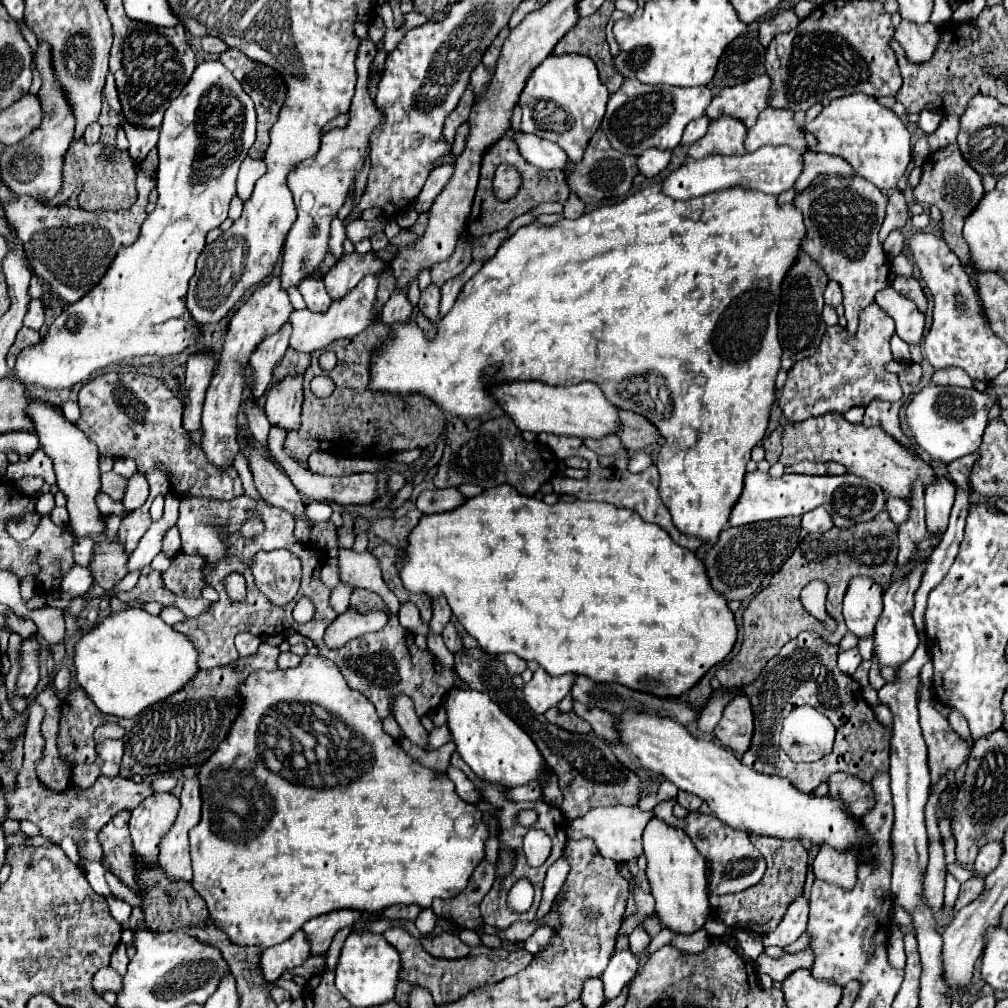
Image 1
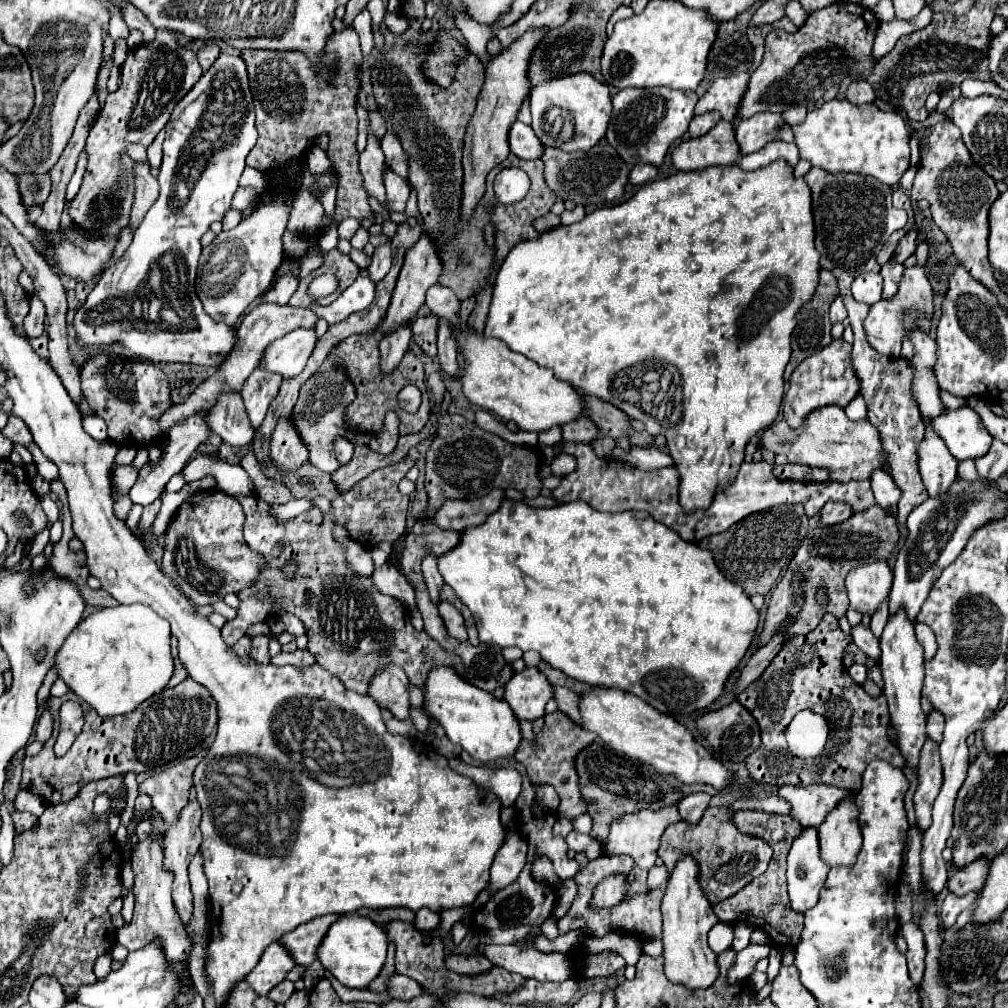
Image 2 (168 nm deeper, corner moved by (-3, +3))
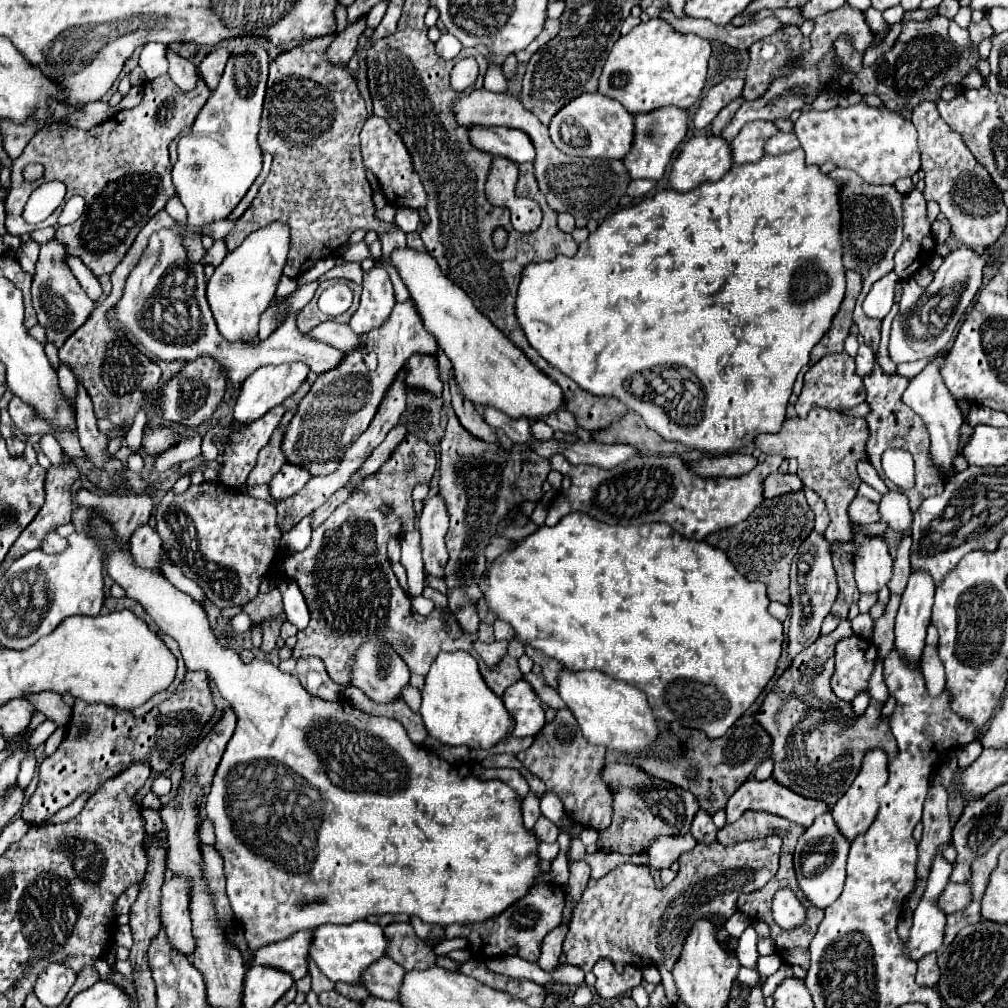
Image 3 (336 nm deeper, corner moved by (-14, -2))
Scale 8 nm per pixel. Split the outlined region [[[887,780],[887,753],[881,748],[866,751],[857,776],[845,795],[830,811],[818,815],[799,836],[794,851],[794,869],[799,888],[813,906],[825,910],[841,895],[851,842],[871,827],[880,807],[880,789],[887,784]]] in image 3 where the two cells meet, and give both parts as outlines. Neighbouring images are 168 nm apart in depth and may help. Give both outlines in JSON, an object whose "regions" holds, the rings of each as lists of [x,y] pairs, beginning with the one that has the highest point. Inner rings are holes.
{"regions":[[[[873,748],[866,751],[853,783],[851,783],[849,789],[847,789],[845,795],[843,795],[830,810],[835,824],[837,824],[843,836],[847,837],[848,841],[853,842],[855,837],[867,832],[867,829],[871,827],[880,807],[880,789],[887,784],[887,780],[887,753],[881,748]]],[[[830,811],[818,815],[813,824],[807,826],[799,836],[794,851],[794,869],[799,888],[813,906],[825,910],[841,895],[850,846],[851,842],[840,832]]]]}

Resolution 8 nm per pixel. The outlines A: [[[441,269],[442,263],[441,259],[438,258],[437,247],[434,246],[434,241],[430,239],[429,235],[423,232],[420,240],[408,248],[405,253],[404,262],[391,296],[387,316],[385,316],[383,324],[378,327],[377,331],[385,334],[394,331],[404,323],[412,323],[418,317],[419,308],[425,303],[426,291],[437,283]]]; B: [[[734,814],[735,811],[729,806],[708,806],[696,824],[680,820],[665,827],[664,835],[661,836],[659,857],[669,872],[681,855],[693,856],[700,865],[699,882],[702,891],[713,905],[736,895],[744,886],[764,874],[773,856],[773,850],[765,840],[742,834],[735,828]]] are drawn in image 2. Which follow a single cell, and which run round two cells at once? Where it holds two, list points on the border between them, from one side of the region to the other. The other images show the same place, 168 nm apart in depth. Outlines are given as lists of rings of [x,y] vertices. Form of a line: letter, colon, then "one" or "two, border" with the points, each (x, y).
A: one
B: one

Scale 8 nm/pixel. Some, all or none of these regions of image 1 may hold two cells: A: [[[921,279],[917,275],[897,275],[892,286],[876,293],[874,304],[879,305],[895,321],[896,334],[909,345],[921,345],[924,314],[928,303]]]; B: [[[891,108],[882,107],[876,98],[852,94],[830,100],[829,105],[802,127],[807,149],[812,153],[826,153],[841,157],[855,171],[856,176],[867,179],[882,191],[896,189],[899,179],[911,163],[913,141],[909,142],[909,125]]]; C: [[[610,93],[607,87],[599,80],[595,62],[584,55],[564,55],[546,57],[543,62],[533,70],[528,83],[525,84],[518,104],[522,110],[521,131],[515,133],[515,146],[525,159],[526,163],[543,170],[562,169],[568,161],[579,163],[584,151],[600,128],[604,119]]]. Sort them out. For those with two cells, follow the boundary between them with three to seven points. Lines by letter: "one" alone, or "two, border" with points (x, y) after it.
A: two, border (892, 286), (897, 292), (910, 299), (923, 314)
B: one
C: two, border (521, 130), (554, 142), (570, 160)

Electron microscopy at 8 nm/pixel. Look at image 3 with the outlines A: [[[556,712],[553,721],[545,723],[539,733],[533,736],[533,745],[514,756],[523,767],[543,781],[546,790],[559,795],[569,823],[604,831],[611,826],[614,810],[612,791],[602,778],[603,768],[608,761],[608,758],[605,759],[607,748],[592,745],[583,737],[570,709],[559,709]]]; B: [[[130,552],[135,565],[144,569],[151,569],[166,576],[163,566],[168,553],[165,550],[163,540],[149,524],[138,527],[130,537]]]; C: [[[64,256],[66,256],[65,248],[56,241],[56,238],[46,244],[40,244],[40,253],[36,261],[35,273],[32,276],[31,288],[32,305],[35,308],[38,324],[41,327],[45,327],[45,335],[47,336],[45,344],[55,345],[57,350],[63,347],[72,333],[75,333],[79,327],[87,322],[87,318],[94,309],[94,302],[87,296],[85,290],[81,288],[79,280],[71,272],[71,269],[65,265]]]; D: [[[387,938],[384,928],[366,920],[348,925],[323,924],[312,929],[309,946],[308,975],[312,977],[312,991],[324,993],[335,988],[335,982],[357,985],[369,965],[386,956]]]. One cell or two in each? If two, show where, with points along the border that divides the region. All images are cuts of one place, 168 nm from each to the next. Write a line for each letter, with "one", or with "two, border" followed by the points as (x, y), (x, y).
A: one
B: one
C: one
D: two, border (309, 958), (321, 971), (334, 982)

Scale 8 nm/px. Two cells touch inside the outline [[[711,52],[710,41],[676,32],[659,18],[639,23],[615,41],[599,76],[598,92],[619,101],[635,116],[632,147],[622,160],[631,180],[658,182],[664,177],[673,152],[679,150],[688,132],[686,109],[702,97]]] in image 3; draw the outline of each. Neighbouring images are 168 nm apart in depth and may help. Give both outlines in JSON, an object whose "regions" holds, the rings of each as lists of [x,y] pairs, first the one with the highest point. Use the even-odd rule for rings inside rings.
{"regions":[[[[659,18],[649,19],[646,23],[639,23],[627,35],[622,35],[618,41],[615,41],[599,76],[598,92],[604,97],[619,101],[619,104],[623,105],[633,116],[651,113],[651,111],[667,106],[686,110],[702,97],[702,90],[707,83],[711,52],[710,41],[692,33],[676,32],[667,22]]],[[[675,106],[662,107],[643,115],[635,115],[635,136],[632,147],[623,158],[631,180],[651,179],[658,182],[672,162],[674,151],[679,150],[687,135],[687,111]]]]}

